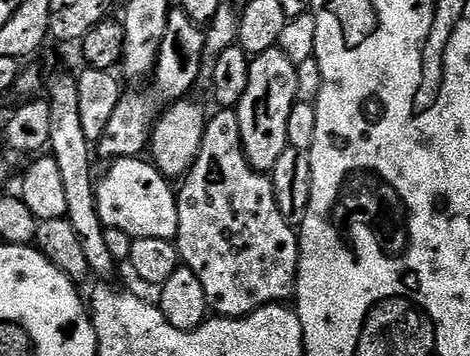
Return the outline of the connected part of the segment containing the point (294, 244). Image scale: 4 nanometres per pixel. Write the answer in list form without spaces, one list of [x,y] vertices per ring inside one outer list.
[[[218,110],[215,113],[215,116],[213,113],[207,119],[204,138],[200,142],[200,150],[196,154],[190,171],[181,181],[182,189],[179,187],[176,192],[178,198],[178,239],[176,243],[179,261],[188,270],[192,270],[192,274],[196,274],[196,278],[200,278],[200,286],[204,286],[209,311],[222,318],[233,318],[252,314],[256,309],[263,308],[266,304],[280,304],[289,301],[294,296],[294,285],[298,283],[298,234],[295,225],[288,223],[284,214],[280,214],[280,206],[276,206],[276,194],[269,175],[256,171],[244,154],[237,111]]]

